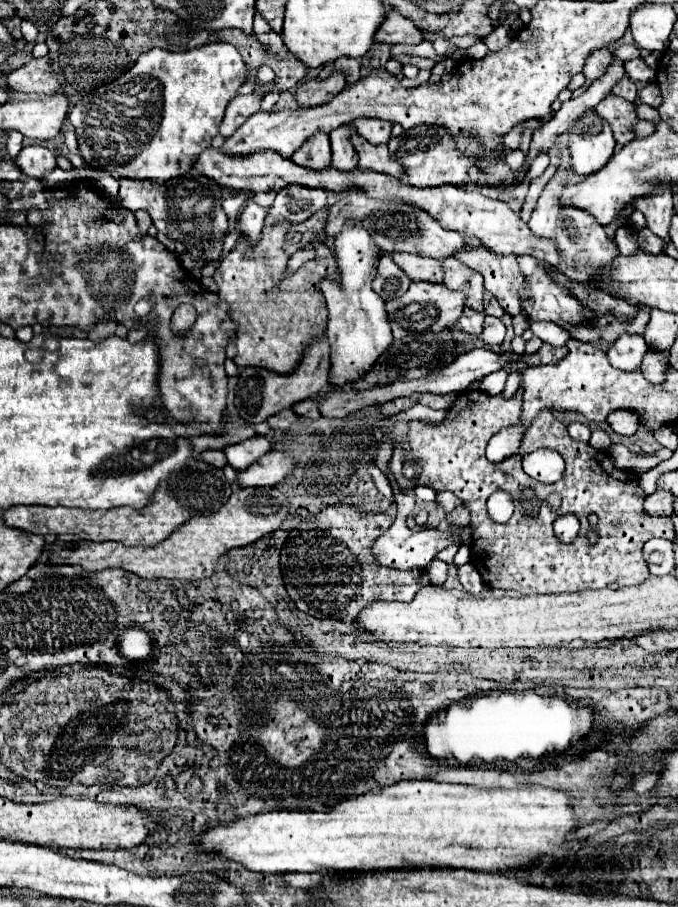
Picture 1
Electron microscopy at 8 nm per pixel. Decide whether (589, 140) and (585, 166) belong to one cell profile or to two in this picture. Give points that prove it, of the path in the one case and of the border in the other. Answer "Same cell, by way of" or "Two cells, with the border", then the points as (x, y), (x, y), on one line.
Same cell, by way of (585, 153)

